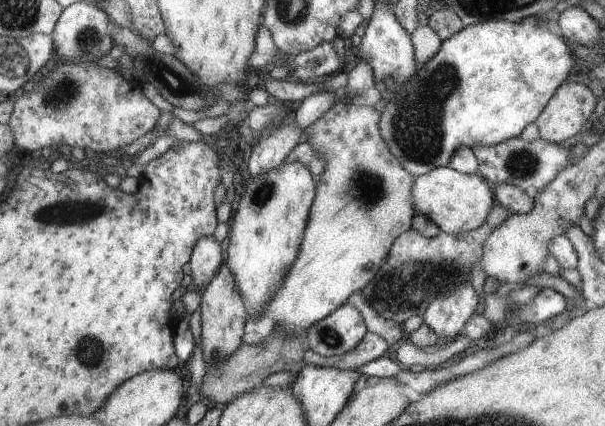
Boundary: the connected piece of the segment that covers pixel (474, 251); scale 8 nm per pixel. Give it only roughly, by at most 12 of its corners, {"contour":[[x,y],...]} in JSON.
{"contour":[[512,214],[476,231],[428,237],[411,227],[362,293],[399,326],[470,282],[487,240]]}

